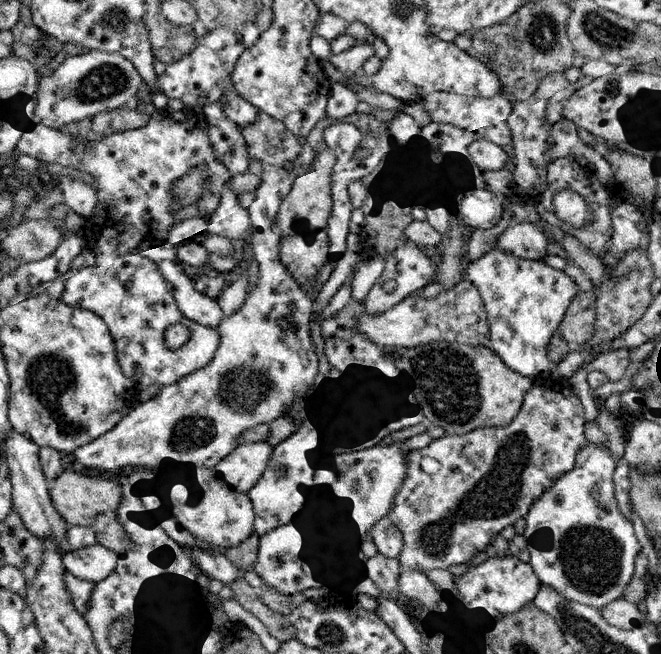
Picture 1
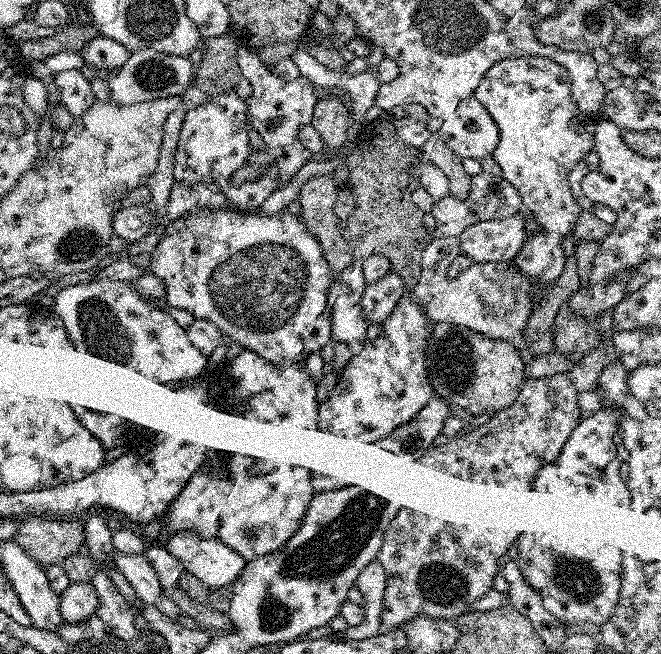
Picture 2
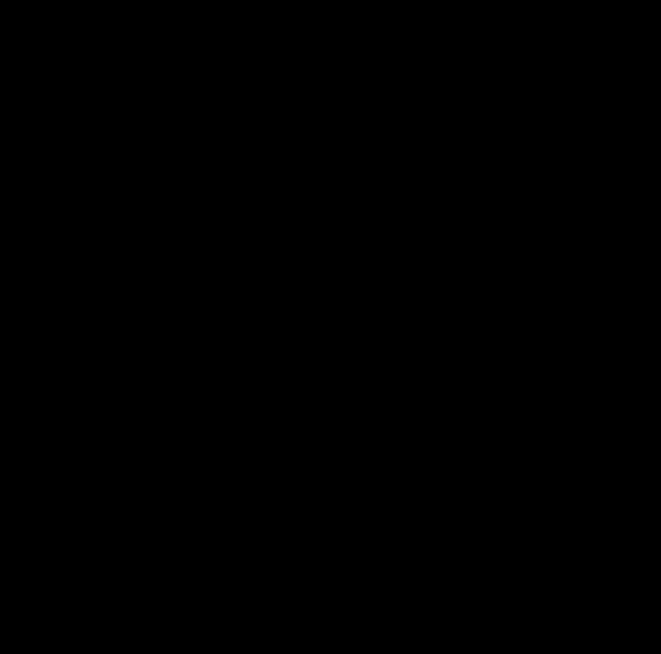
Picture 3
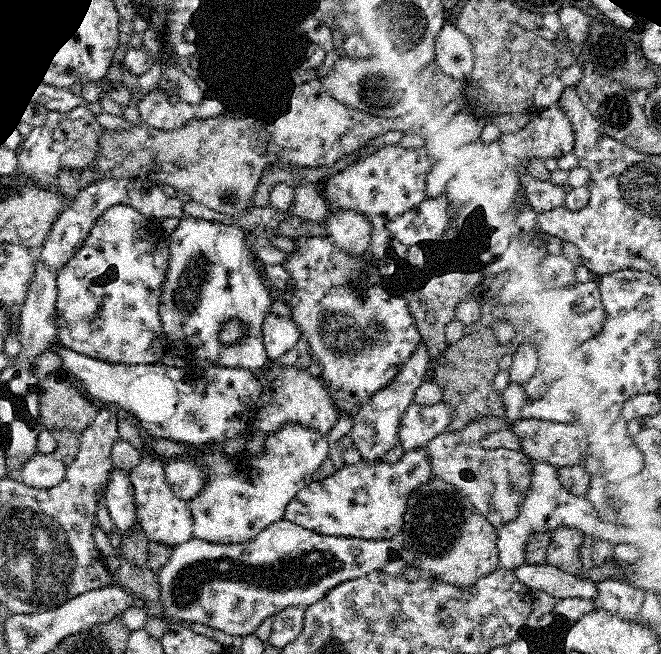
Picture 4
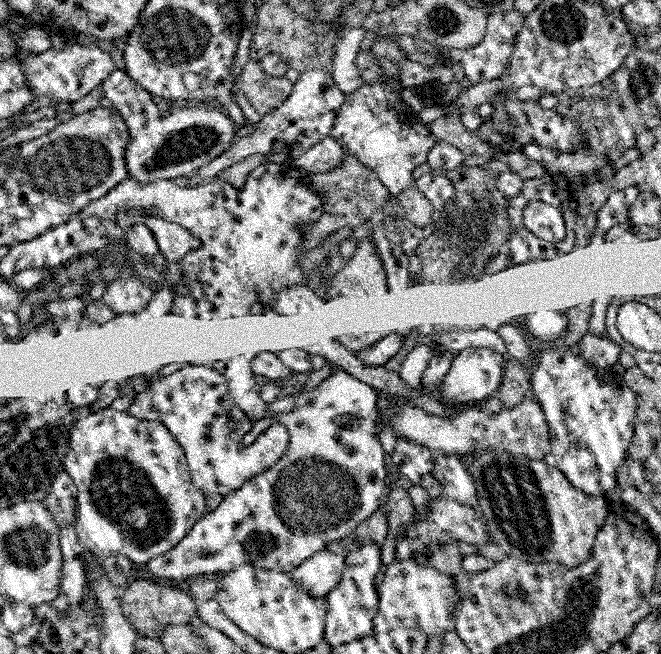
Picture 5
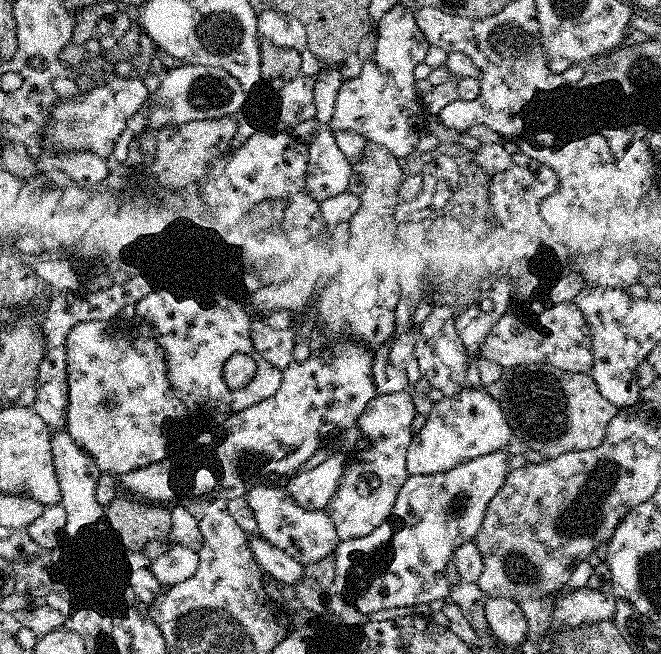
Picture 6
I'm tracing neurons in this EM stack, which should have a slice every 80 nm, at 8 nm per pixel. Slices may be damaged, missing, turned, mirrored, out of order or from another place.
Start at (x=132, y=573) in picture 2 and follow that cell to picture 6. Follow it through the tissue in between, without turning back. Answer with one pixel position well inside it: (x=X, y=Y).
(x=285, y=569)

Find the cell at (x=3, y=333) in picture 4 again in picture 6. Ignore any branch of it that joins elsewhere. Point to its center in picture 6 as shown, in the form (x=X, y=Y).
(x=12, y=511)

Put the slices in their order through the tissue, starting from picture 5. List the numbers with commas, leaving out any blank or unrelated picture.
5, 1, 6, 4, 2

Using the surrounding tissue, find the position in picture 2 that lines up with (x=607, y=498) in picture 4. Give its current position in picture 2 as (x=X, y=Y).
(x=579, y=253)

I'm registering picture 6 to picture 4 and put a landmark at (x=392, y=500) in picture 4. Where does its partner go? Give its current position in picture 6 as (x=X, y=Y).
(x=491, y=406)

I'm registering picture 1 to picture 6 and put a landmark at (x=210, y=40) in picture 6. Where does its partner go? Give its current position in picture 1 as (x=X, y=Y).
(x=106, y=27)

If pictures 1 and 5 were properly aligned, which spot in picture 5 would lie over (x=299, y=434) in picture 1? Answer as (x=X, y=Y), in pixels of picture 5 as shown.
(x=365, y=544)

